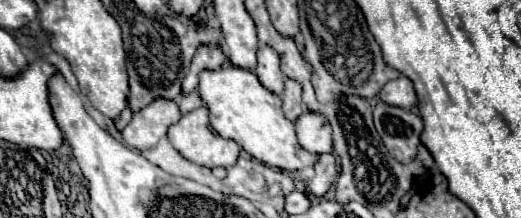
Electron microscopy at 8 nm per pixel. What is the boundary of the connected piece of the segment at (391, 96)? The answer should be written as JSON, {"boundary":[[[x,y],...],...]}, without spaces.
{"boundary":[[[400,76],[396,80],[386,82],[384,88],[380,90],[380,98],[382,98],[382,102],[396,104],[396,106],[400,106],[404,110],[410,110],[416,104],[416,100],[418,100],[414,84],[406,76]]]}

